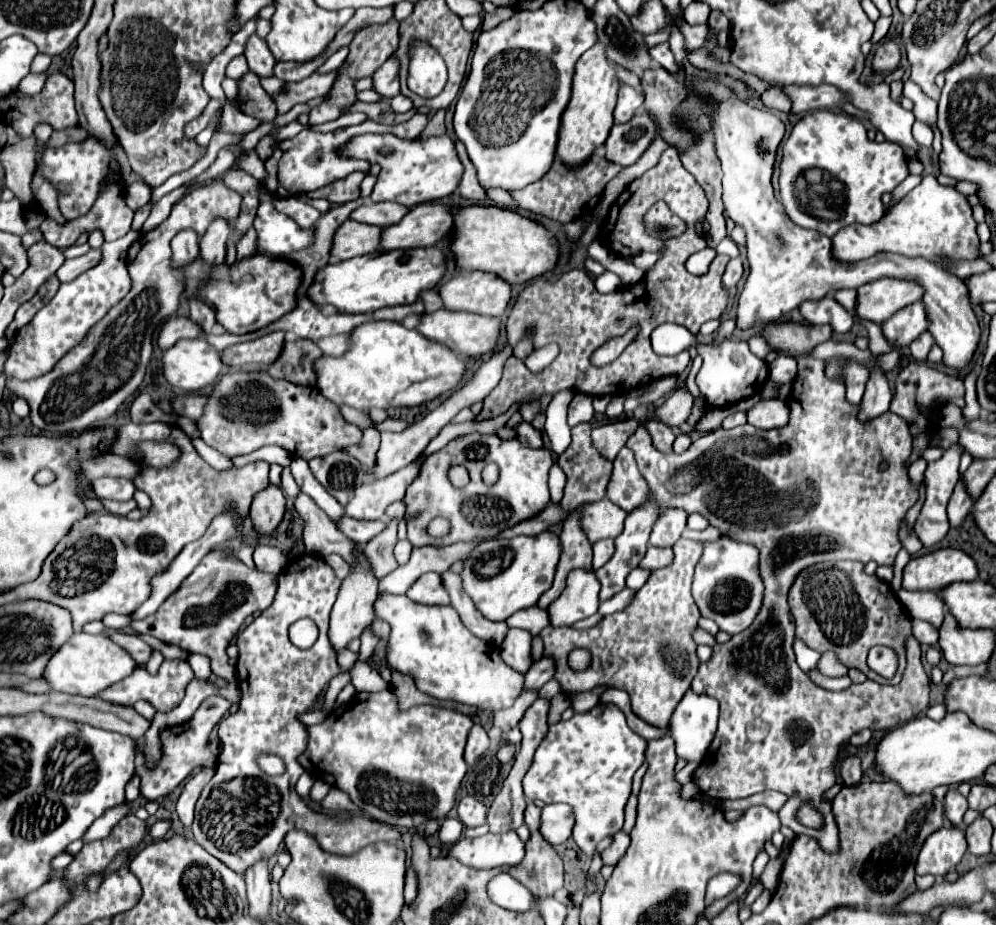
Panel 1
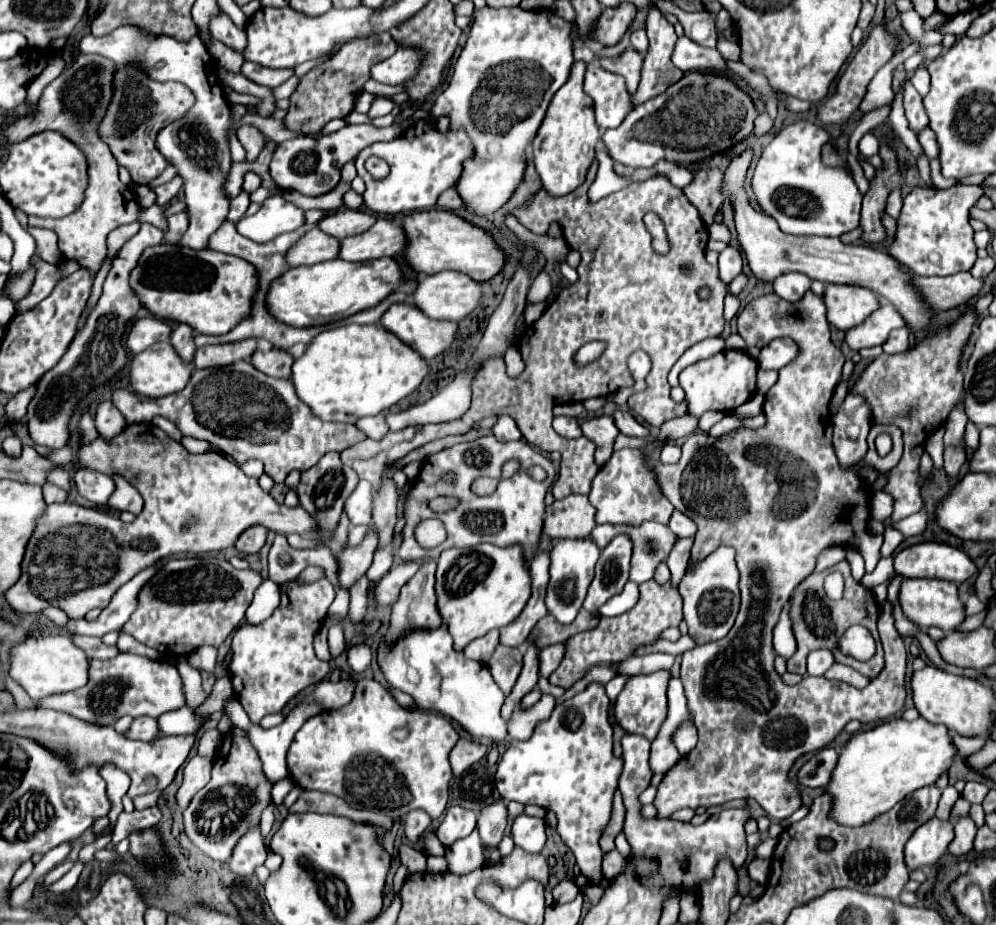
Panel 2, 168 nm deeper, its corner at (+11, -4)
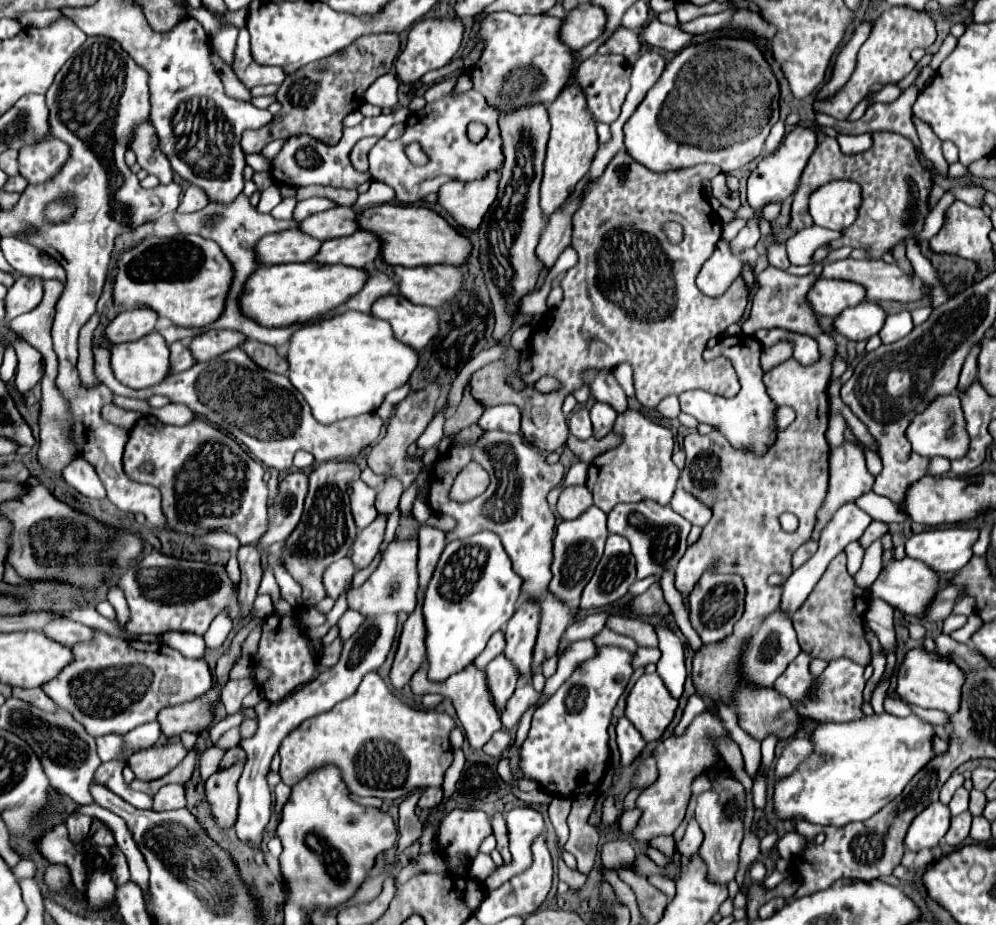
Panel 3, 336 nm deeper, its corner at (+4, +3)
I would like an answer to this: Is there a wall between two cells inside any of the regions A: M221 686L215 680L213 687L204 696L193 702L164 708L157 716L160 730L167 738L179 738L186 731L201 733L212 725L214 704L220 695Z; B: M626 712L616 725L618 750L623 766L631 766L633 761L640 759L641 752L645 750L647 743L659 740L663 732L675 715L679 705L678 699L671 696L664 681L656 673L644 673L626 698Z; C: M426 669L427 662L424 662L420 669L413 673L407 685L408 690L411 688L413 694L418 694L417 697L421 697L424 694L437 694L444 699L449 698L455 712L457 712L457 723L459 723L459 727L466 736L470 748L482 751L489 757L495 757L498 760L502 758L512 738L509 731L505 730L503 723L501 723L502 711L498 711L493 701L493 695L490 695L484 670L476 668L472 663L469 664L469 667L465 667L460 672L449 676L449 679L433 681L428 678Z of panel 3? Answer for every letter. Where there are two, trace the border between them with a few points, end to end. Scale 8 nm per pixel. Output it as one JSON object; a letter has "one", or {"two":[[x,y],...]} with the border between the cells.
{"A":"one","B":{"two":[[624,717],[628,719],[648,742]]},"C":{"two":[[503,729],[495,731],[483,745],[482,750]]}}

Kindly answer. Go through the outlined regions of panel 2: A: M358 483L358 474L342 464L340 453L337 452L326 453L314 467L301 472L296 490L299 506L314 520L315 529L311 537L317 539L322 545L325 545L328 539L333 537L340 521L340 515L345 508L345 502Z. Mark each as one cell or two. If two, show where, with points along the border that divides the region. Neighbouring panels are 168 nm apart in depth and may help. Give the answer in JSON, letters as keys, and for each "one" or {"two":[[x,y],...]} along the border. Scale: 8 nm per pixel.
{"A":"one"}

